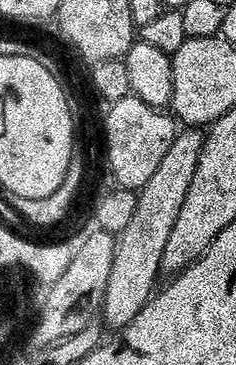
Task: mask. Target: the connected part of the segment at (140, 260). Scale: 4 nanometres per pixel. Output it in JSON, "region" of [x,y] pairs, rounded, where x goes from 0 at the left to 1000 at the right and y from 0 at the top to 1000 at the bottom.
{"region":[[[784,348],[750,359],[703,433],[674,447],[636,499],[585,526],[585,575],[568,575],[551,619],[500,641],[483,740],[453,775],[432,847],[436,879],[445,874],[479,907],[508,907],[576,874],[665,797],[661,773],[686,756],[703,674],[720,666],[720,641],[737,641],[754,586],[771,586],[771,553],[788,553],[788,532],[805,532],[805,499],[822,499],[822,477],[839,468],[864,378],[869,364],[843,351]]]}

